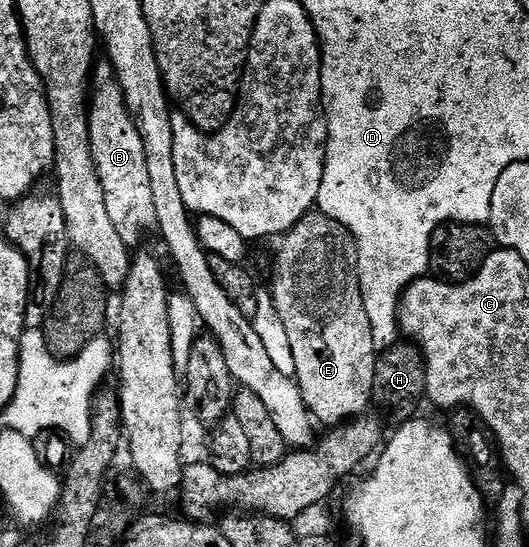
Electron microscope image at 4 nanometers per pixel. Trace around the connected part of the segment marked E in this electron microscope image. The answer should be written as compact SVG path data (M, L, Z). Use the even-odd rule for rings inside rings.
M308 213L278 243L279 252L275 255L269 290L275 303L275 317L281 334L289 341L293 378L312 416L320 424L327 423L328 428L338 427L340 423L364 414L373 403L371 390L377 352L359 284L359 250L351 235L351 228L322 213Z

